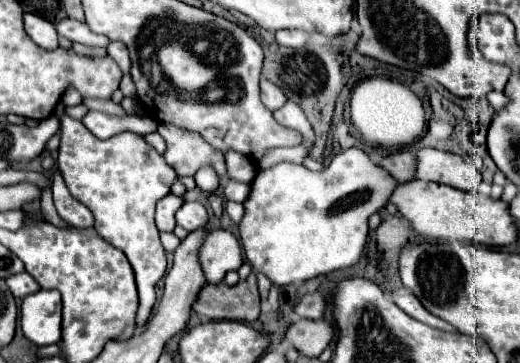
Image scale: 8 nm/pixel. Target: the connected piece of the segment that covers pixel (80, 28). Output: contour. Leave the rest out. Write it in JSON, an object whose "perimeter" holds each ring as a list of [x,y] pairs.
{"perimeter":[[[61,19],[57,23],[57,33],[67,37],[73,43],[83,43],[83,45],[97,45],[97,47],[107,47],[109,39],[105,35],[97,35],[89,29],[87,23],[81,23],[77,19]]]}

